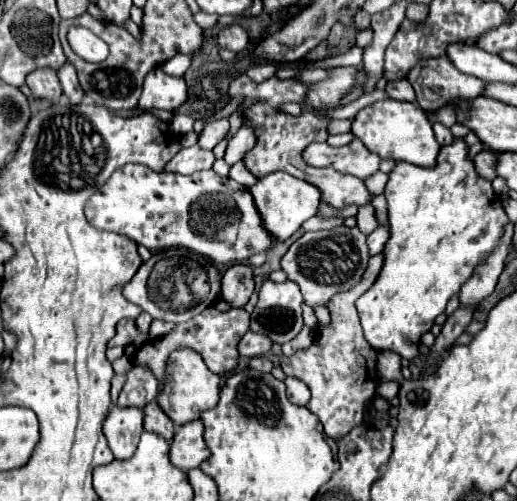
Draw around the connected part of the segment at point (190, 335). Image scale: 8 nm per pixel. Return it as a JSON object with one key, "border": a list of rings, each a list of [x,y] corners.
{"border":[[[206,307],[200,315],[192,317],[186,323],[180,323],[170,335],[166,335],[162,339],[148,341],[140,351],[136,351],[132,363],[146,363],[152,369],[152,373],[158,377],[160,385],[162,385],[164,365],[166,365],[168,355],[174,349],[190,347],[190,349],[198,351],[200,355],[204,355],[204,361],[206,361],[206,365],[208,365],[208,369],[212,373],[230,373],[232,369],[238,367],[238,361],[240,361],[238,343],[244,337],[244,333],[248,331],[248,321],[250,321],[250,315],[244,309],[234,307],[230,311],[218,311],[216,307]]]}

